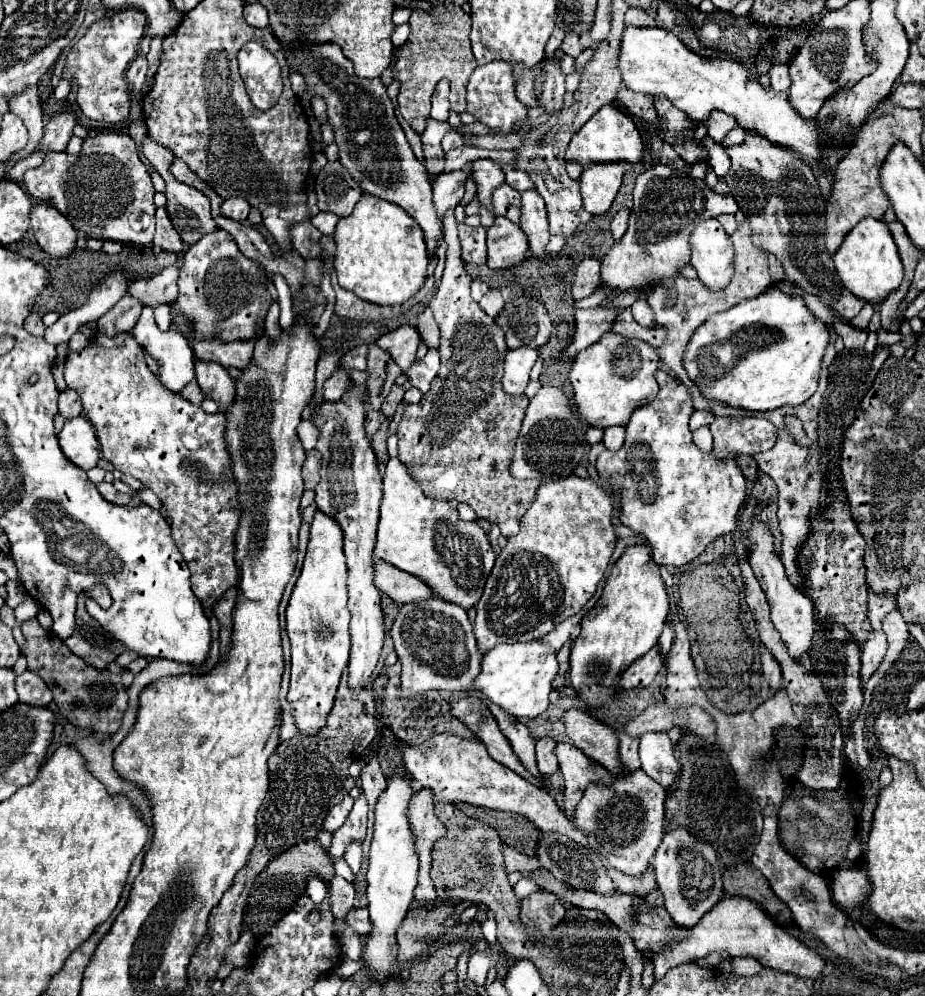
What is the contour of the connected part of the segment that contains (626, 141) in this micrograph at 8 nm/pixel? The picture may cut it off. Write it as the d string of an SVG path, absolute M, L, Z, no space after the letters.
M604 105L602 109L598 109L598 113L594 113L594 117L590 117L590 125L578 129L574 141L570 141L568 145L566 159L574 159L582 165L606 163L606 161L640 163L644 159L644 153L646 153L644 139L636 123L630 121L630 117L626 117L626 113L622 113L616 105Z

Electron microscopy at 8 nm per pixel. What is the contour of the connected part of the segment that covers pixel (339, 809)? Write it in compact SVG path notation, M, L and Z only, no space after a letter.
M346 795L338 805L334 805L334 807L332 807L332 811L328 813L328 817L326 817L326 819L324 819L324 823L322 823L322 831L336 833L336 831L344 825L344 821L346 821L346 817L348 817L350 809L352 809L352 803L354 803L354 799Z

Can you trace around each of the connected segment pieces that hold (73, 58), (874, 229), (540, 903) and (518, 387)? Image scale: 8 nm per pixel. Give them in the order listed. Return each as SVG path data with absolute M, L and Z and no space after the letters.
M122 9L116 11L112 17L104 17L96 21L86 31L86 35L72 47L66 59L64 79L76 81L78 105L86 117L108 125L114 125L128 117L130 95L124 73L130 61L136 57L138 43L144 35L144 27L146 27L146 15L142 11Z
M864 217L862 221L858 221L846 233L846 239L832 255L832 261L844 287L852 291L856 297L862 297L870 303L886 299L886 295L902 283L902 261L898 257L898 249L892 239L892 233L882 219Z
M536 891L522 899L522 921L526 925L532 925L542 931L550 931L558 925L566 915L566 905L560 903L560 899L554 893L548 891Z
M518 347L506 353L504 377L502 377L502 385L506 393L510 395L524 393L536 359L538 359L538 349L530 349L530 347Z

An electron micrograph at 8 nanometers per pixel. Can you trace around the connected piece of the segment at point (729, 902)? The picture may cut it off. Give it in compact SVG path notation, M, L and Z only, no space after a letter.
M724 897L694 925L694 929L684 929L688 935L680 941L672 941L662 953L652 953L648 963L654 967L654 979L662 979L668 969L674 969L682 963L696 963L714 951L726 951L730 957L754 957L762 963L762 967L770 967L784 973L794 973L798 977L816 979L824 967L824 959L802 945L794 935L778 927L754 901L746 897Z

